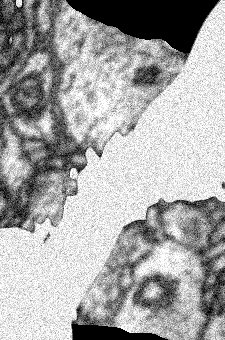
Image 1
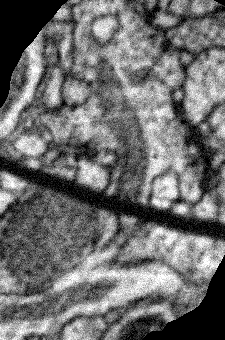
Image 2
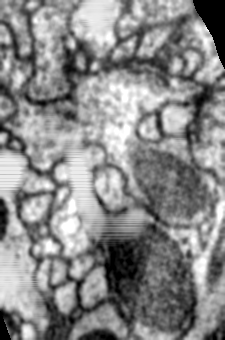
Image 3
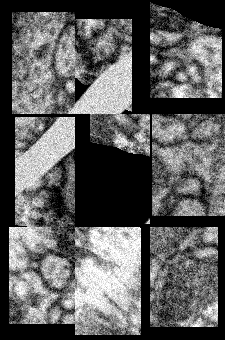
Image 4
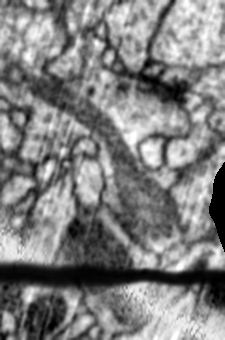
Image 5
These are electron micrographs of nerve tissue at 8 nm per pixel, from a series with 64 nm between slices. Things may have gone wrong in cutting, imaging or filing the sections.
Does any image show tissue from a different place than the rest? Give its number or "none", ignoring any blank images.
1

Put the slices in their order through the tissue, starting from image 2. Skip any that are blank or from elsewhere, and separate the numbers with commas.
2, 5, 3, 4

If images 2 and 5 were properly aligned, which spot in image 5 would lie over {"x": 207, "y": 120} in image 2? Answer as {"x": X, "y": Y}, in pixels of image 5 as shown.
{"x": 145, "y": 60}

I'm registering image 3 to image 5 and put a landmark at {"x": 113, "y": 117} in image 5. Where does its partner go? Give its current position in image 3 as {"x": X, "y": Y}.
{"x": 102, "y": 111}

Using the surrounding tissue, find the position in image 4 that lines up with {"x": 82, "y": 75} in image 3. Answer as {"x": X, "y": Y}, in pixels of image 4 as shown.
{"x": 62, "y": 81}

